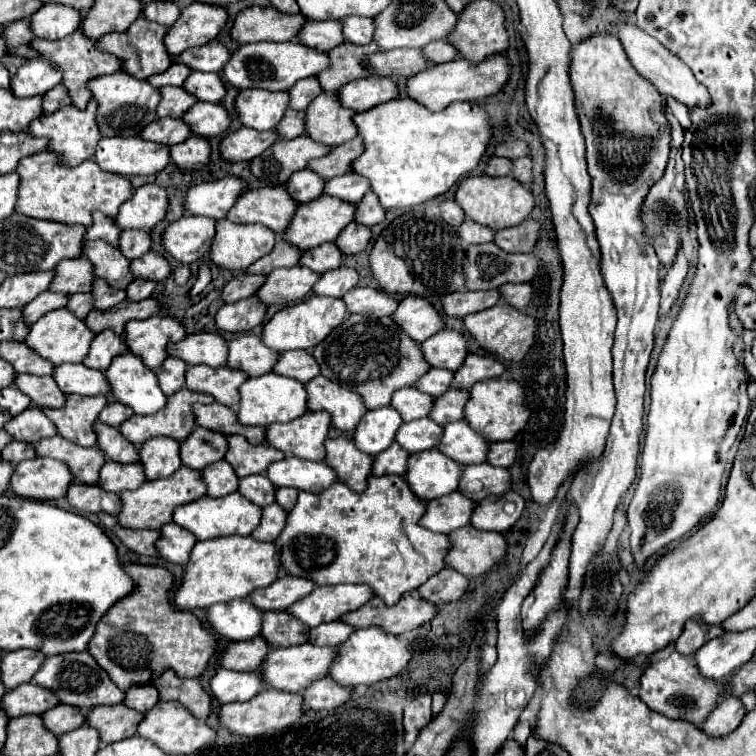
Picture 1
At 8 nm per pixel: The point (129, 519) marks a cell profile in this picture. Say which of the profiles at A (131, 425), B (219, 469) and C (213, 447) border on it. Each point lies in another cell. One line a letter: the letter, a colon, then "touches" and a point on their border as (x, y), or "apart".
A: apart
B: touches (201, 483)
C: touches (190, 467)

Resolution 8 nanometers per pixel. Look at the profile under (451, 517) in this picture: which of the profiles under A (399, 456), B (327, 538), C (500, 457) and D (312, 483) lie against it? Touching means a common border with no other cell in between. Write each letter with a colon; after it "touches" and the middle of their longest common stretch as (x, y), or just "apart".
A: apart
B: touches (424, 527)
C: apart
D: apart

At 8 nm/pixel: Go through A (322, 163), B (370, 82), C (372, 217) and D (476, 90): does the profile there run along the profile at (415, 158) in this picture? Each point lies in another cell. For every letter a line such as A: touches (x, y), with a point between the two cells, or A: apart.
A: touches (358, 155)
B: touches (375, 106)
C: touches (377, 200)
D: touches (437, 110)

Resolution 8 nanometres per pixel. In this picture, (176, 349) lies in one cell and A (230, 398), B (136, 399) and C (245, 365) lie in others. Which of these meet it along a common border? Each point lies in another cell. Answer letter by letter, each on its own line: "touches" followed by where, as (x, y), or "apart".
A: touches (207, 365)
B: apart
C: touches (227, 353)

